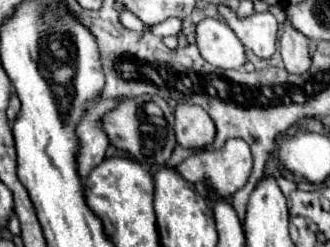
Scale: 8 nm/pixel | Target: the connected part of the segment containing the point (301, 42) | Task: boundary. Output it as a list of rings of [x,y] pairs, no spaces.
[[[290,23],[284,25],[284,33],[280,37],[280,53],[288,73],[298,75],[300,71],[308,71],[310,57],[308,57],[308,37],[296,31]]]

